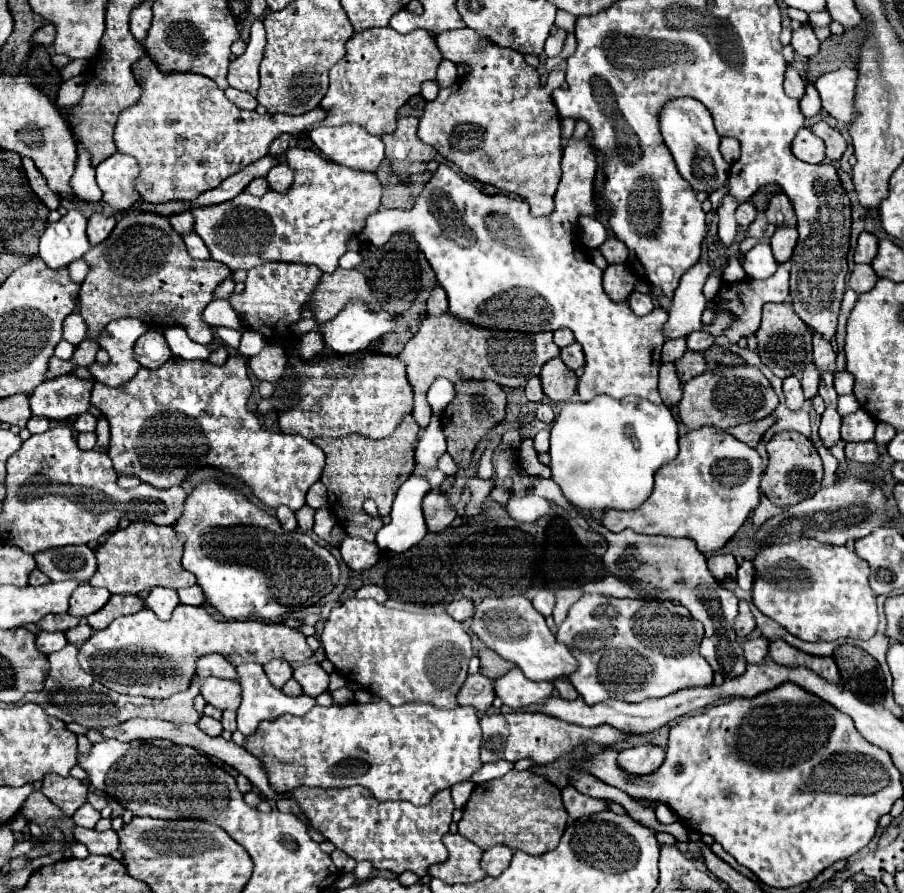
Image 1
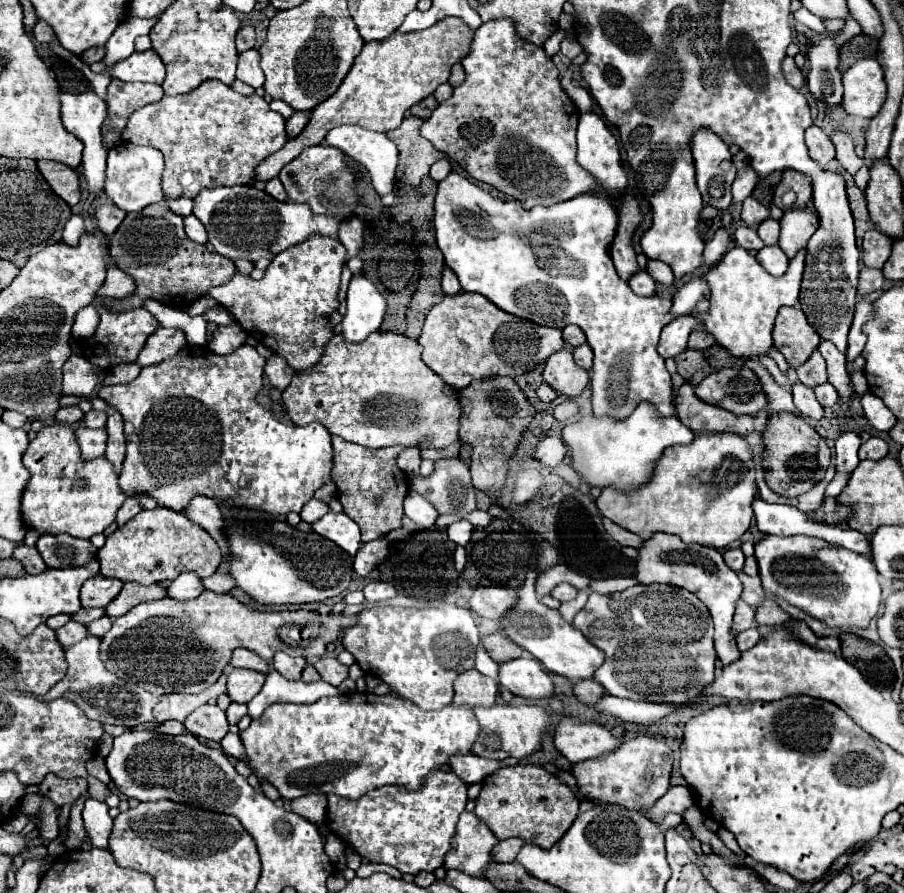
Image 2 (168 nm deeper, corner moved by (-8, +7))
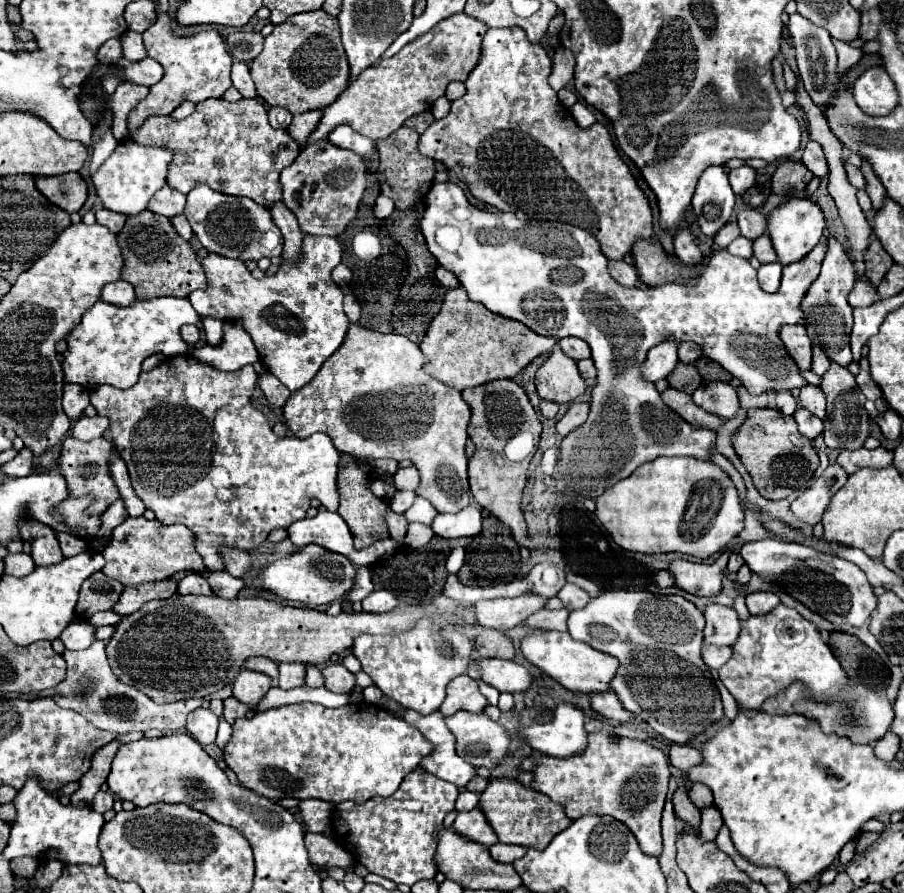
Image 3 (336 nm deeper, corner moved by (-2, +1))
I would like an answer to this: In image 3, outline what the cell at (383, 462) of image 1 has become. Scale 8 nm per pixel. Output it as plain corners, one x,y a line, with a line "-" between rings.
341,455
341,457
347,459
347,467
341,469
341,477
339,477
339,509
337,509
337,513
345,519
349,531
353,535
353,547
363,549
383,537
389,537
389,531
385,525
385,513
389,511
389,503
387,503
387,499
379,499
371,493
371,489
369,489
371,473
361,471
353,457
349,457
349,455

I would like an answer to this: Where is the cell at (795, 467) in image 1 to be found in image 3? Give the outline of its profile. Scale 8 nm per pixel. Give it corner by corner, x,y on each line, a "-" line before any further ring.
749,409
745,423
733,435
733,447
749,471
755,489
773,501
805,489
819,465
811,441
803,439
797,431
795,419
783,415
779,409

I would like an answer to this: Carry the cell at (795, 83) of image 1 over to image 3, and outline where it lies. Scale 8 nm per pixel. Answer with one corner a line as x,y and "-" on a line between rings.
775,57
773,59
773,81
775,81
775,87
783,93
785,91
785,79
783,79
783,67
781,67
781,57

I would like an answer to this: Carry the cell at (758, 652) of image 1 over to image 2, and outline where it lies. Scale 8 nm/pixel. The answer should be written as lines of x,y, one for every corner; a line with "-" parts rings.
755,627
747,629
747,631
741,631
735,637
737,637
737,645
739,645
741,651
749,651
751,647
755,647
761,641
761,635
759,635
759,631

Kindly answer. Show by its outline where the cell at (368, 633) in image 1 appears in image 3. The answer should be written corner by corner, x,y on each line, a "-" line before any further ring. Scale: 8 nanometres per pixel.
421,619
411,631
399,635
359,635
353,643
353,655
383,695
421,715
431,715
441,707
447,683
467,671
471,653
473,645
461,629
447,627
443,631
431,631
429,619

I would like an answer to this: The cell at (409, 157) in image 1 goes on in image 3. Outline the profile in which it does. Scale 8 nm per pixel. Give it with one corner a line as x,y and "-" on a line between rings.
401,127
393,135
389,135
387,139
377,141
377,151
381,157
377,181
379,181
381,193
387,195
389,199
393,199
395,209
413,207
417,201
421,201
427,195
427,191
433,185
435,161
417,151
417,141
419,141
419,133
409,129
409,127

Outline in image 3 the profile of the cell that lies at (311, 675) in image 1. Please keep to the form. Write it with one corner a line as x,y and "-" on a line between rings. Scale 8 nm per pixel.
331,663
323,669
325,687
333,693
351,693
355,689
355,675
349,673
341,663

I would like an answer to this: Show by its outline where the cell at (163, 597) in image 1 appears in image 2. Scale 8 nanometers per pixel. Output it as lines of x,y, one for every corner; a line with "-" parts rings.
183,573
167,587
167,595
177,601
191,601
203,593
201,579
195,573

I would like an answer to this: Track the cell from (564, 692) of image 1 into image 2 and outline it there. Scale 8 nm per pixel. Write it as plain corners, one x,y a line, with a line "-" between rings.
581,679
581,681
577,681
577,685
573,687
573,693
575,693
575,697
577,697
581,703
591,705
593,701
597,701
597,697
605,695
605,689
603,689
597,681
593,681
593,679

